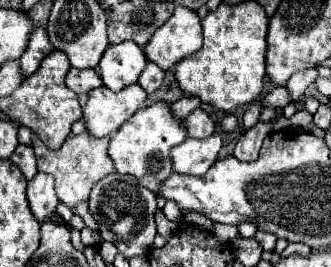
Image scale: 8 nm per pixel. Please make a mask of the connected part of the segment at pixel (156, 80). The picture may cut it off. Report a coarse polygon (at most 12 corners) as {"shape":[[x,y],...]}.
{"shape":[[147,63],[139,85],[153,93],[161,87],[165,71]]}

